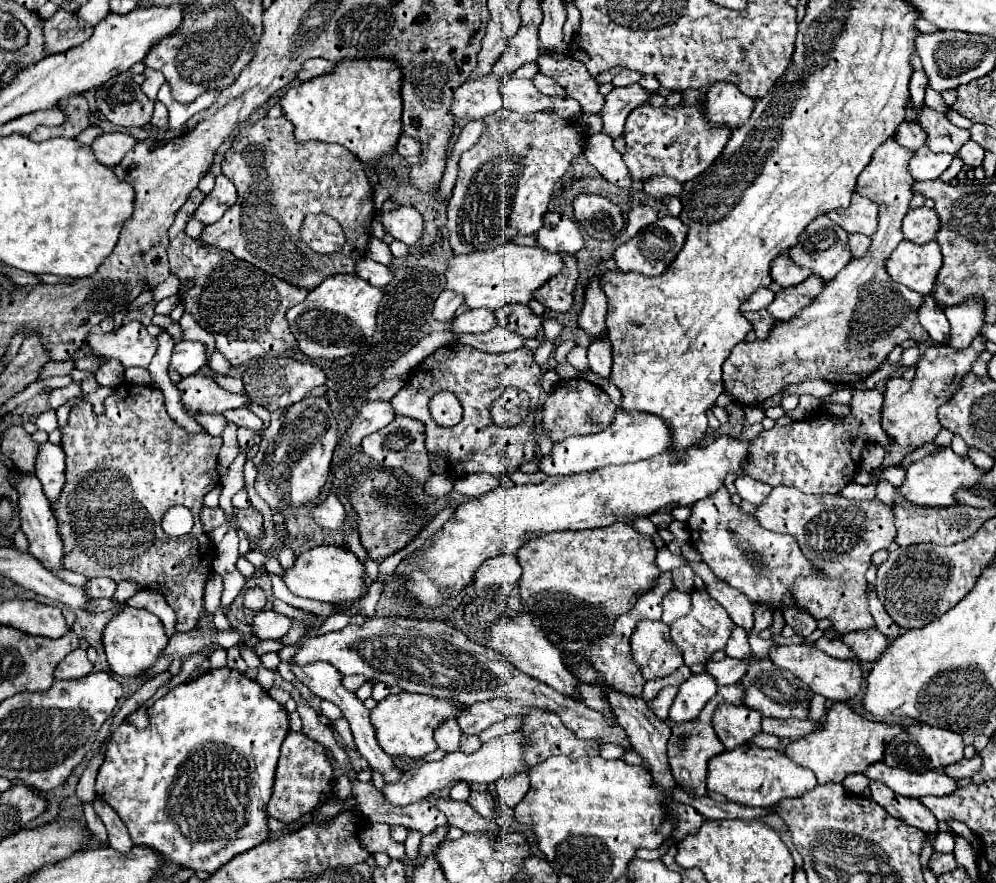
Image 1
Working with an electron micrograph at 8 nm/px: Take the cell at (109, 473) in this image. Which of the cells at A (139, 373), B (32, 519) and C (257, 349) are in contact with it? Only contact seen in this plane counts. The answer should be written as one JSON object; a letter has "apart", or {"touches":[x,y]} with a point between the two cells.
{"A":{"touches":[136,385]},"B":{"touches":[59,536]},"C":"apart"}

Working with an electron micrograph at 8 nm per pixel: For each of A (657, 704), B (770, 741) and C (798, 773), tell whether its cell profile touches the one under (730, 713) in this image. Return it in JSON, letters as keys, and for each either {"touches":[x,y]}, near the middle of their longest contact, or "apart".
{"A":"apart","B":{"touches":[753,736]},"C":{"touches":[737,747]}}

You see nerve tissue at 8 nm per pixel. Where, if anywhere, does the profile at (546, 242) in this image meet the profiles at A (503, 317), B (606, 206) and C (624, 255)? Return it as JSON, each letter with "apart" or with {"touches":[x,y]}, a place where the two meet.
{"A":"apart","B":{"touches":[578,225]},"C":"apart"}

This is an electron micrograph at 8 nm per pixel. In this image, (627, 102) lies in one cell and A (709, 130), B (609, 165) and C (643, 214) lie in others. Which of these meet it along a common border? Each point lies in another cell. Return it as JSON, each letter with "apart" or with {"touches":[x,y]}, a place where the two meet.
{"A":{"touches":[630,112]},"B":{"touches":[608,135]},"C":"apart"}

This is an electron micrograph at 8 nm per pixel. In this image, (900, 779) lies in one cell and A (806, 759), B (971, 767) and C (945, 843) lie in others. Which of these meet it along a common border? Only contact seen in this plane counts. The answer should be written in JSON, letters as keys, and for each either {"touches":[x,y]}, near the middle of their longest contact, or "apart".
{"A":{"touches":[872,763]},"B":{"touches":[950,775]},"C":"apart"}

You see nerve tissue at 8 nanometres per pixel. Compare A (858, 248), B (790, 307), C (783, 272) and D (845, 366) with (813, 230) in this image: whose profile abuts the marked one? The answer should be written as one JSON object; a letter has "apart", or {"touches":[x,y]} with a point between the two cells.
{"A":{"touches":[849,246]},"B":{"touches":[819,277]},"C":{"touches":[798,265]},"D":{"touches":[839,271]}}

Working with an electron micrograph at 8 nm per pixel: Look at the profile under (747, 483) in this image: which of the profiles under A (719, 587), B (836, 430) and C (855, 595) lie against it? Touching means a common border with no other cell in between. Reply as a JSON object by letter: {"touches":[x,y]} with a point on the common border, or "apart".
{"A":"apart","B":{"touches":[758,480]},"C":{"touches":[766,497]}}

